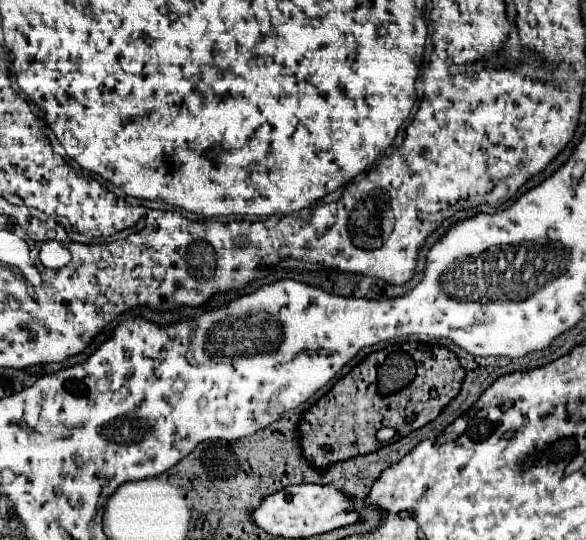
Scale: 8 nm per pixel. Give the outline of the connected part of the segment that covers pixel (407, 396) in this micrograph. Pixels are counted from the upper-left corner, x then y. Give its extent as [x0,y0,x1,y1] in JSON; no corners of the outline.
[299,341,465,467]

